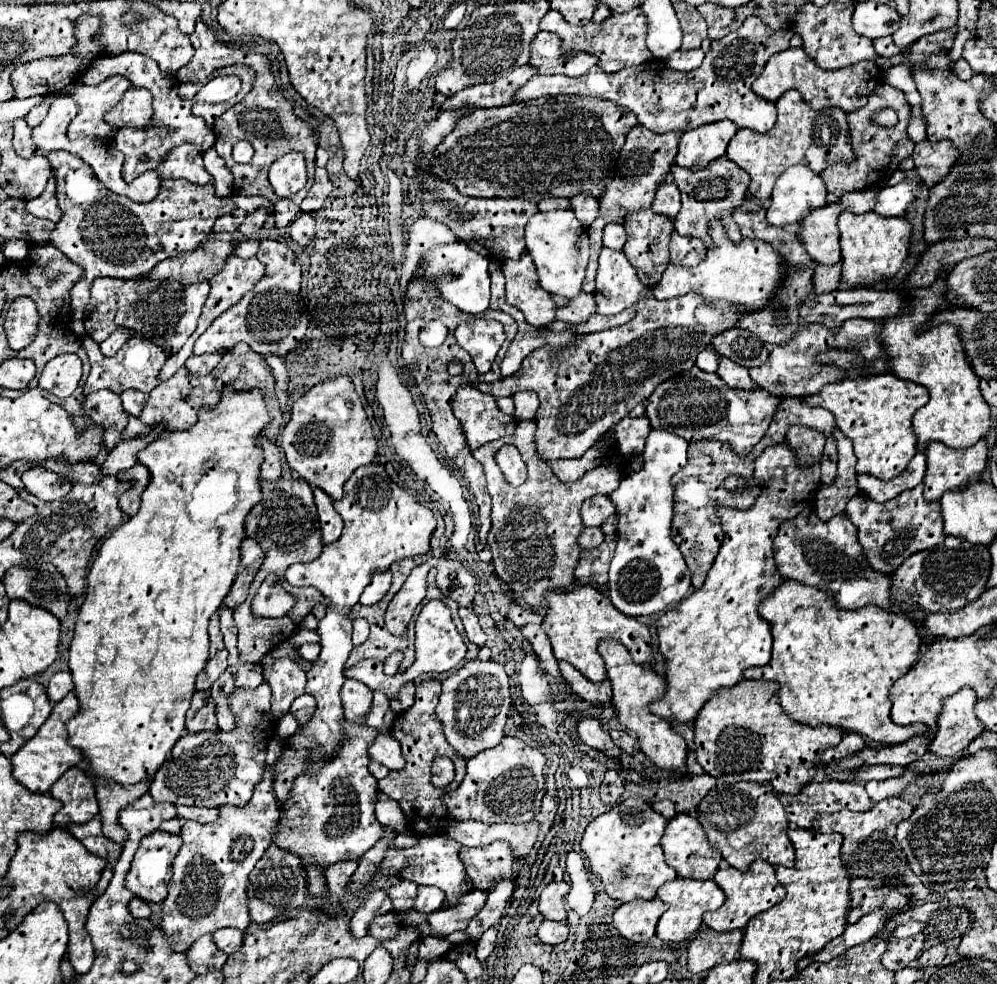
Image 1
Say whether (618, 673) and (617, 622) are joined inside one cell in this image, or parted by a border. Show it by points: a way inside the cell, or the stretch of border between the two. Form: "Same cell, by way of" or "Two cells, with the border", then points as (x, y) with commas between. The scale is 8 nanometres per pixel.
Two cells, with the border (607, 679), (605, 662), (599, 653), (599, 645), (604, 640), (615, 640), (622, 643), (627, 648), (627, 651), (631, 653), (635, 663), (652, 668)

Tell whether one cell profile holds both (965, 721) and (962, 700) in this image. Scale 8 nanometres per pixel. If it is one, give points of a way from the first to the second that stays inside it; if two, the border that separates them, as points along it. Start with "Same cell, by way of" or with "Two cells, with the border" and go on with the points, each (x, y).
Same cell, by way of (960, 711)

